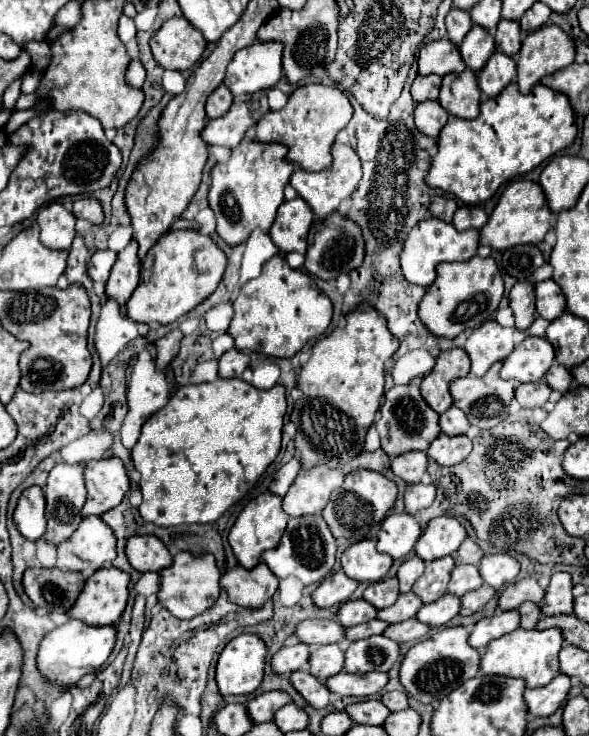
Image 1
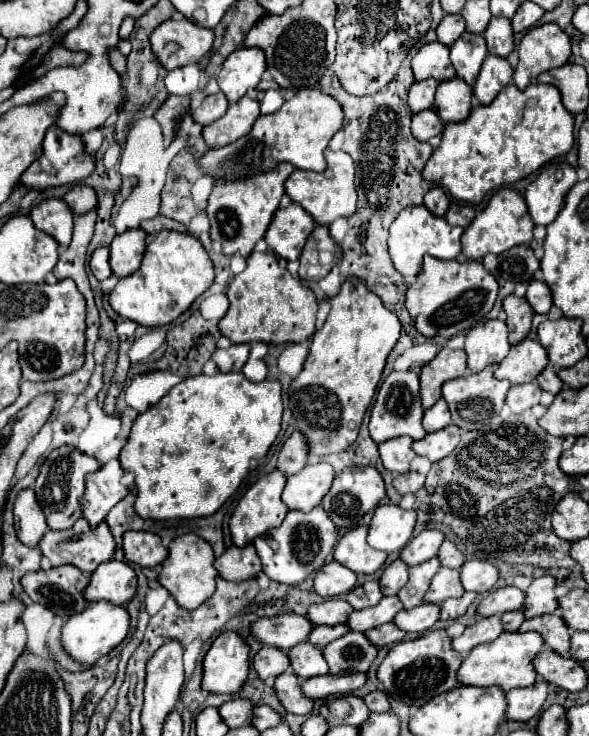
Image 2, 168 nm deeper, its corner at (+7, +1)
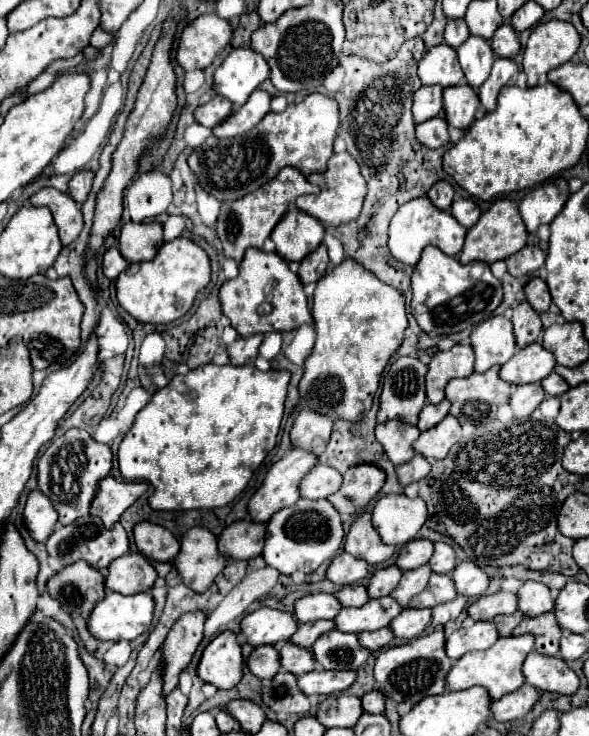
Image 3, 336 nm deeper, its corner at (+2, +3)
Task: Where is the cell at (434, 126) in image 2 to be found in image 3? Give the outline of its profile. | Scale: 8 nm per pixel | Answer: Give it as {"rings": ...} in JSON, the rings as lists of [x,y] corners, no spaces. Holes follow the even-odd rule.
{"rings":[[[437,116],[435,120],[427,120],[427,122],[419,124],[417,126],[417,140],[431,150],[445,146],[449,142],[447,122],[441,116]]]}

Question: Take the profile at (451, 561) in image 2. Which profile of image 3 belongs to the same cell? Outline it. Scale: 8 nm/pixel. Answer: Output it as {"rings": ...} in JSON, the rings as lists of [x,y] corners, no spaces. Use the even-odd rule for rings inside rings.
{"rings":[[[437,542],[435,544],[435,552],[433,552],[431,560],[429,560],[429,568],[435,574],[451,574],[455,564],[457,564],[457,556],[455,556],[453,548],[449,544]]]}

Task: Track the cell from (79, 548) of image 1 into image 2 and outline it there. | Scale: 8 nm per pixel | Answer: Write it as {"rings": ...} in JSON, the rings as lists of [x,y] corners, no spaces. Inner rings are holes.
{"rings":[[[80,518],[72,528],[68,530],[50,530],[46,532],[46,536],[40,540],[40,550],[42,554],[52,562],[52,566],[62,566],[62,564],[72,564],[76,568],[80,568],[82,572],[90,574],[94,572],[102,562],[112,560],[114,550],[116,550],[116,542],[114,536],[110,532],[110,528],[106,526],[106,522],[100,522],[96,528],[90,528],[88,522],[84,518]]]}

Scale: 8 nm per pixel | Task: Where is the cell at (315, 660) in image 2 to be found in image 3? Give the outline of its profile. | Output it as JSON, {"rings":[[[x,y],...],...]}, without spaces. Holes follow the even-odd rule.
{"rings":[[[285,642],[279,650],[279,658],[281,658],[281,666],[285,672],[291,672],[295,676],[307,674],[311,670],[317,668],[317,662],[313,662],[313,654],[297,644]]]}

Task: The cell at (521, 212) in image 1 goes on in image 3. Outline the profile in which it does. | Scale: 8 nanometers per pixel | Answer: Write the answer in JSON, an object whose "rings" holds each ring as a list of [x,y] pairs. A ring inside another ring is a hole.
{"rings":[[[501,198],[485,214],[481,214],[481,218],[477,220],[477,224],[473,224],[473,228],[467,230],[465,246],[459,254],[459,262],[469,264],[469,262],[479,260],[479,262],[493,264],[497,260],[505,260],[507,256],[515,254],[525,244],[527,244],[527,230],[525,230],[525,224],[523,224],[519,212],[517,212],[517,206],[511,200]]]}

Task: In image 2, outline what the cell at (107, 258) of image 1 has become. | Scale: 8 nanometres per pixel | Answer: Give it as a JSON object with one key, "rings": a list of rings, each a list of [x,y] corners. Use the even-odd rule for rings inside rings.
{"rings":[[[98,248],[98,250],[92,252],[90,270],[96,276],[96,280],[104,280],[104,278],[108,278],[112,274],[110,266],[108,266],[108,248]]]}

